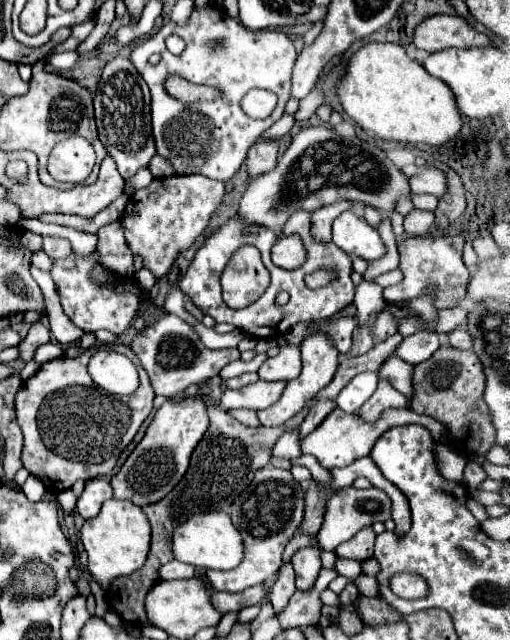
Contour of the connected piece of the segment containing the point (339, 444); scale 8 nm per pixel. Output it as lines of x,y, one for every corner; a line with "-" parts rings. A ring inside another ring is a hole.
335,408
335,410
301,442
301,452
315,456
317,462
319,462
323,468
327,468
327,470
339,468
339,466
347,466
347,464
351,464
351,462
357,460
357,458
369,456
369,452
371,452
371,448
373,448
377,436
381,436
387,428
411,423
425,426
425,428
431,432
435,441
440,441
441,439
444,441
444,438
446,438
448,434
448,429
437,420
426,415
417,414
408,408
393,408
393,410
387,410
387,412
383,412
383,416
381,416
375,424
367,424
367,422
363,422
363,420
359,422
359,418
357,418
355,414
345,414
343,410

